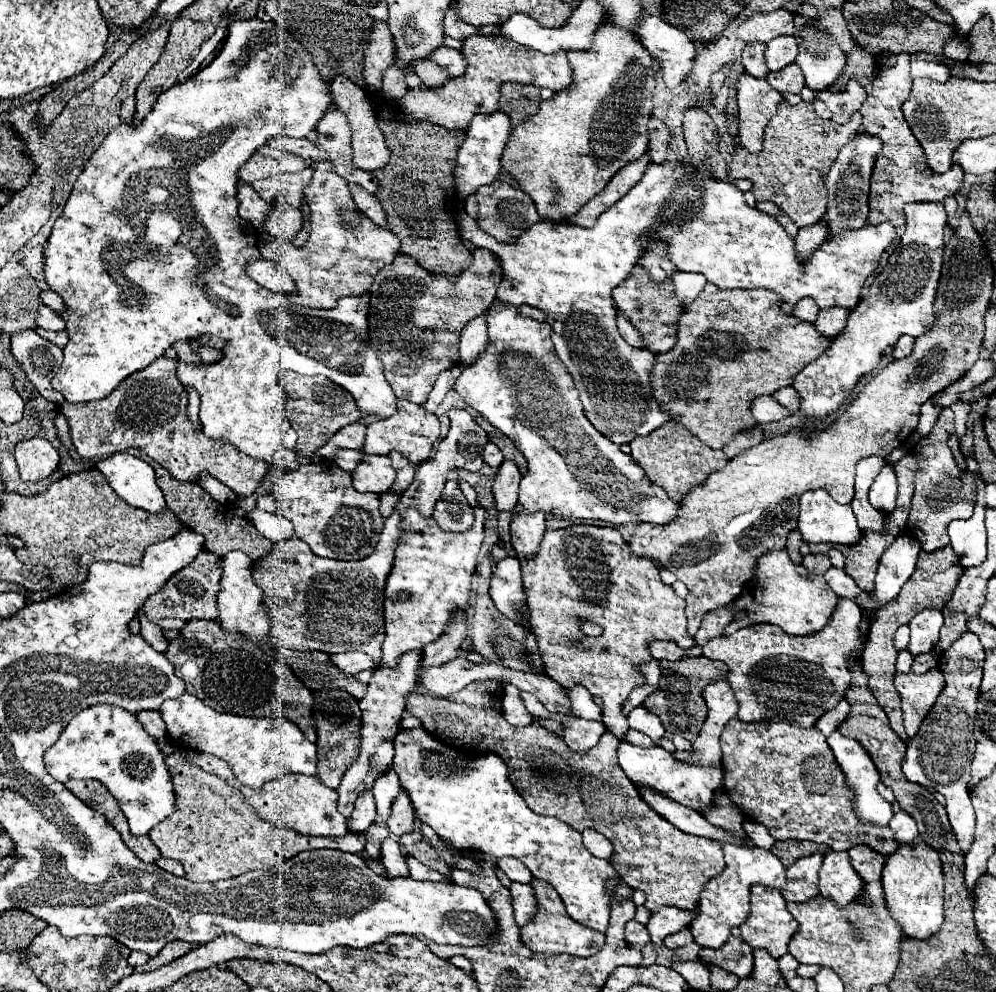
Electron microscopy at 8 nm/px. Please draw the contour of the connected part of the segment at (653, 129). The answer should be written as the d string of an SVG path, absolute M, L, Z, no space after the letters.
M650 117L648 135L650 135L650 143L648 143L650 163L664 163L666 149L670 145L670 129L664 125L664 121Z

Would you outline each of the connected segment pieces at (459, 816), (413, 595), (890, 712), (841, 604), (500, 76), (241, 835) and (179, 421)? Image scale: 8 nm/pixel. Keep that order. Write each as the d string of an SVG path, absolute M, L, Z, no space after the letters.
M422 727L400 729L394 739L394 749L396 749L394 771L398 769L396 771L398 775L394 771L384 773L380 779L376 779L376 787L372 791L374 799L376 799L376 809L378 809L380 821L388 819L392 799L396 799L396 795L400 793L400 783L402 783L402 787L408 791L408 795L412 799L412 805L414 805L418 817L424 823L428 823L442 839L452 841L452 845L456 849L476 849L476 851L482 851L482 853L488 853L494 857L514 857L514 859L522 861L532 871L534 879L542 879L558 891L558 895L564 901L566 911L572 919L576 919L580 925L586 925L600 933L607 930L610 903L616 899L624 899L624 895L630 895L632 889L628 889L628 885L620 881L618 893L608 895L608 891L604 889L604 881L610 879L612 875L616 875L610 861L596 859L586 847L582 847L580 833L572 831L560 819L542 817L542 815L536 815L534 811L530 811L526 807L524 799L520 799L520 793L508 781L508 775L506 775L508 769L504 767L504 763L498 755L466 757L462 753L456 753L454 749L450 751L448 747L444 747L444 743L440 743L432 735L428 735Z
M478 505L474 509L474 527L470 527L464 533L446 533L438 527L438 523L430 517L420 517L416 509L406 509L402 515L402 535L398 539L394 565L388 575L386 587L384 587L384 619L386 619L386 639L382 645L382 663L386 667L396 667L398 657L410 649L424 649L430 641L438 639L444 631L450 615L458 609L464 609L468 605L468 589L472 575L478 565L478 551L484 539L484 521L486 511Z
M950 545L926 553L922 551L918 555L918 563L916 563L916 571L912 573L912 577L904 583L902 591L898 593L898 597L880 607L874 615L874 621L870 625L870 633L868 633L868 641L864 645L864 655L862 655L862 665L866 667L866 675L868 675L868 687L874 693L874 697L878 699L878 703L882 705L882 709L886 711L888 719L890 719L890 727L896 731L896 735L902 741L908 741L908 735L904 735L904 727L902 727L902 709L900 709L900 695L894 687L894 675L896 675L896 647L894 647L894 631L904 625L910 623L910 619L920 613L922 609L944 609L944 603L948 603L948 599L952 597L954 587L958 585L962 575L962 567L960 561L956 557L956 553L952 551Z
M838 597L830 621L816 633L796 637L778 625L756 623L728 637L710 639L702 647L702 655L728 665L728 679L740 703L738 719L748 723L762 719L788 721L800 727L812 727L824 711L830 711L844 699L844 691L852 681L846 667L848 653L862 649L858 633L860 619L860 607L846 597Z
M472 35L462 43L462 55L466 55L468 67L462 77L450 79L440 91L422 91L410 89L408 95L400 101L404 113L414 119L436 123L444 129L464 131L468 129L474 115L491 114L499 109L500 85L504 81L518 81L518 83L532 83L536 87L548 87L552 91L562 91L572 83L572 67L564 53L544 55L536 49L528 49L518 45L502 35Z
M182 751L170 755L166 767L174 785L176 809L150 830L149 837L160 849L162 857L176 859L184 865L186 877L194 883L232 879L246 871L270 869L308 849L340 849L348 853L364 851L364 835L344 835L336 839L306 837L262 819L238 789L212 773L200 771L200 767L192 767Z
M158 357L148 367L128 375L106 399L70 405L62 403L60 413L66 415L74 447L84 459L110 457L118 451L140 449L158 465L162 465L178 481L198 481L202 473L222 481L238 497L252 495L270 465L262 459L252 459L236 451L230 443L208 439L188 423L186 415L188 393L176 377L176 359Z

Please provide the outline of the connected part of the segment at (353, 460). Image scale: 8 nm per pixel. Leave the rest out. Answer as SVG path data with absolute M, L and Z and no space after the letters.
M398 399L396 401L396 413L384 421L378 423L370 423L368 431L366 431L366 443L364 449L360 451L348 451L348 449L336 449L334 451L334 463L342 469L342 471L354 471L358 461L364 455L388 455L390 451L400 451L404 453L404 457L408 457L408 461L416 467L424 461L428 461L430 451L436 443L436 439L440 437L440 421L436 415L428 413L422 405L414 405L406 399Z

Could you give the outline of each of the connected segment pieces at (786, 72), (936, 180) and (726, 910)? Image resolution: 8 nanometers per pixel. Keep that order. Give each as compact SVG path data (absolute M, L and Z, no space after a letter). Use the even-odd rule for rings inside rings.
M790 63L790 65L786 65L784 69L780 69L776 73L768 73L766 79L780 93L784 93L784 91L800 93L802 87L804 87L804 77L802 77L800 67L796 67L796 63Z
M900 53L894 67L878 71L878 75L872 83L872 89L870 89L864 105L860 107L864 131L868 131L872 135L880 135L880 139L884 143L884 147L874 163L874 173L872 173L872 181L870 181L870 197L868 197L868 207L870 207L868 223L870 225L880 225L884 221L890 221L894 227L900 227L900 225L904 225L904 205L906 203L914 203L918 199L944 201L948 195L954 195L958 191L958 187L962 185L964 173L960 167L952 165L952 169L942 175L936 175L928 167L926 155L902 115L902 103L910 97L910 85L912 85L910 61L908 61L908 55Z
M746 819L746 833L752 839L756 847L724 847L724 859L726 859L726 869L712 877L710 883L704 885L700 893L700 911L698 917L690 923L690 931L694 935L694 941L700 947L710 947L718 949L730 935L732 927L740 927L748 913L750 913L750 887L752 883L764 883L764 885L774 885L780 887L786 883L786 869L782 867L780 859L772 855L770 849L774 845L772 835L768 829L760 823L754 823L752 819ZM762 847L762 849L758 849Z

